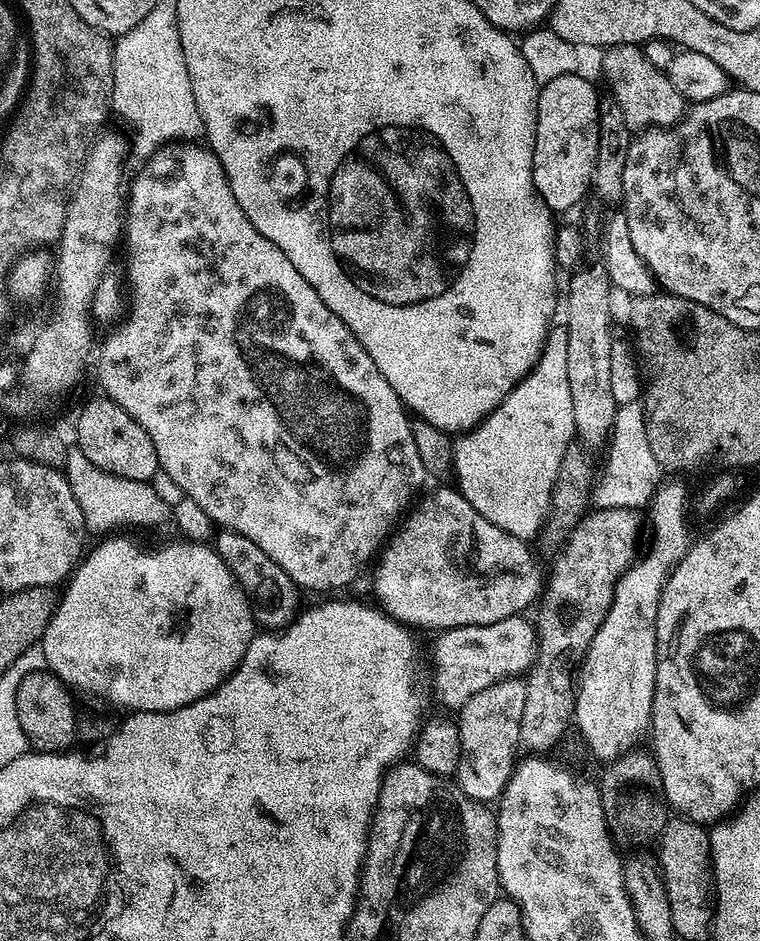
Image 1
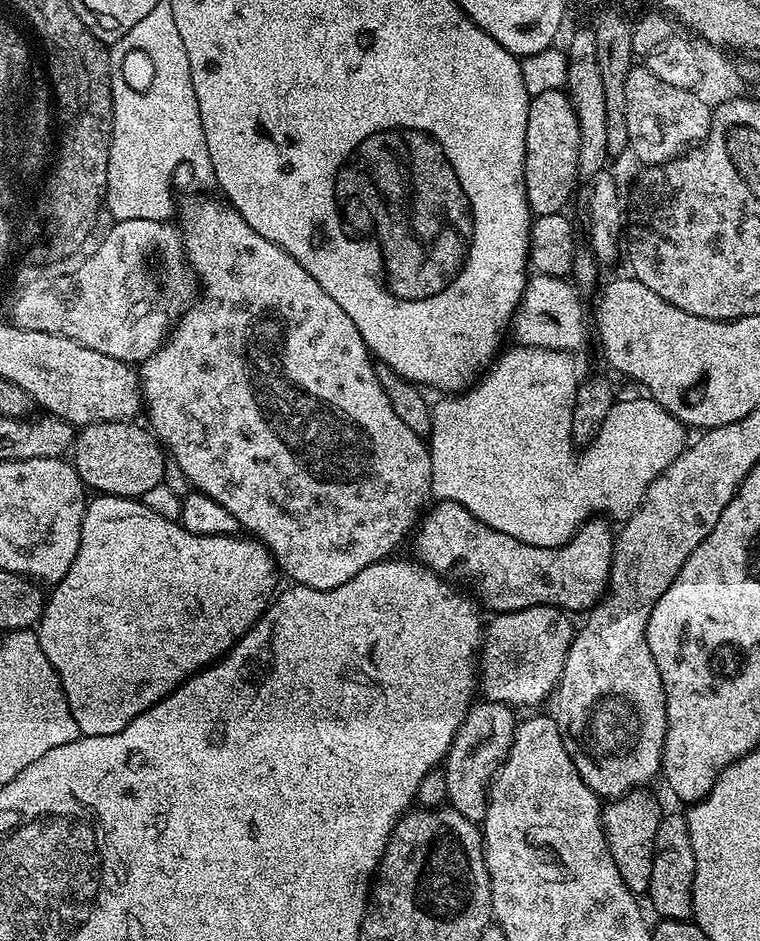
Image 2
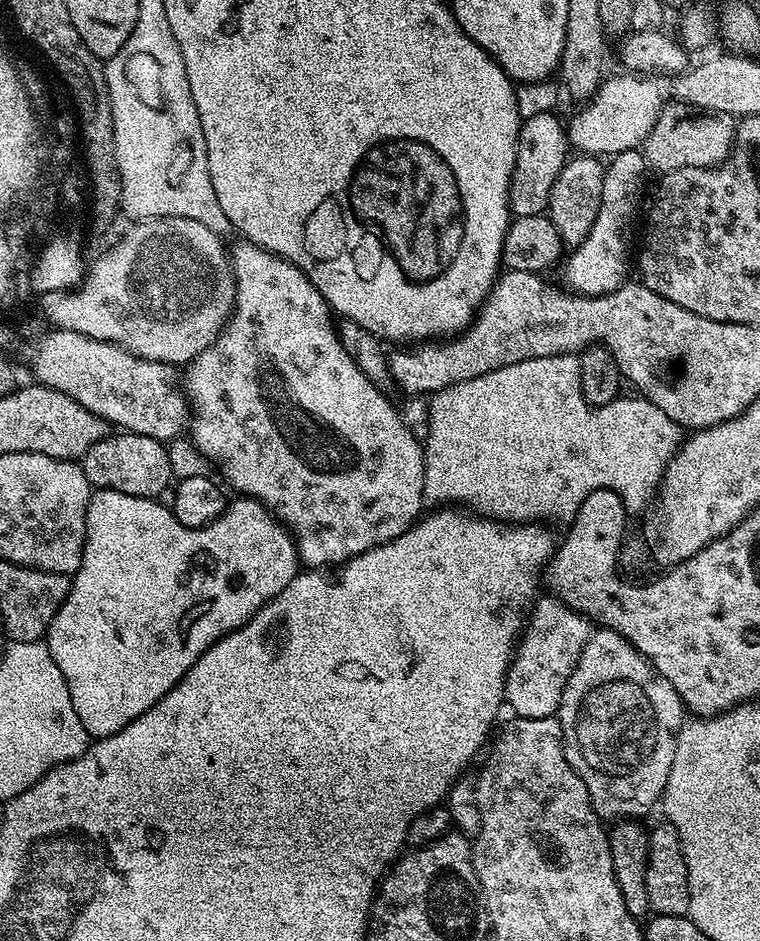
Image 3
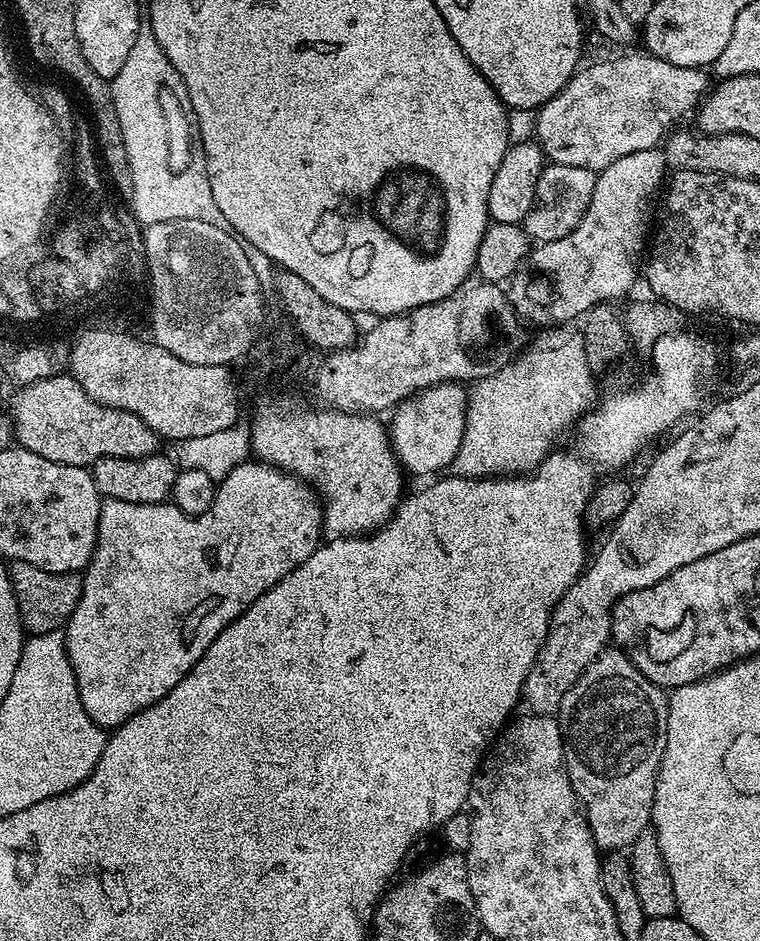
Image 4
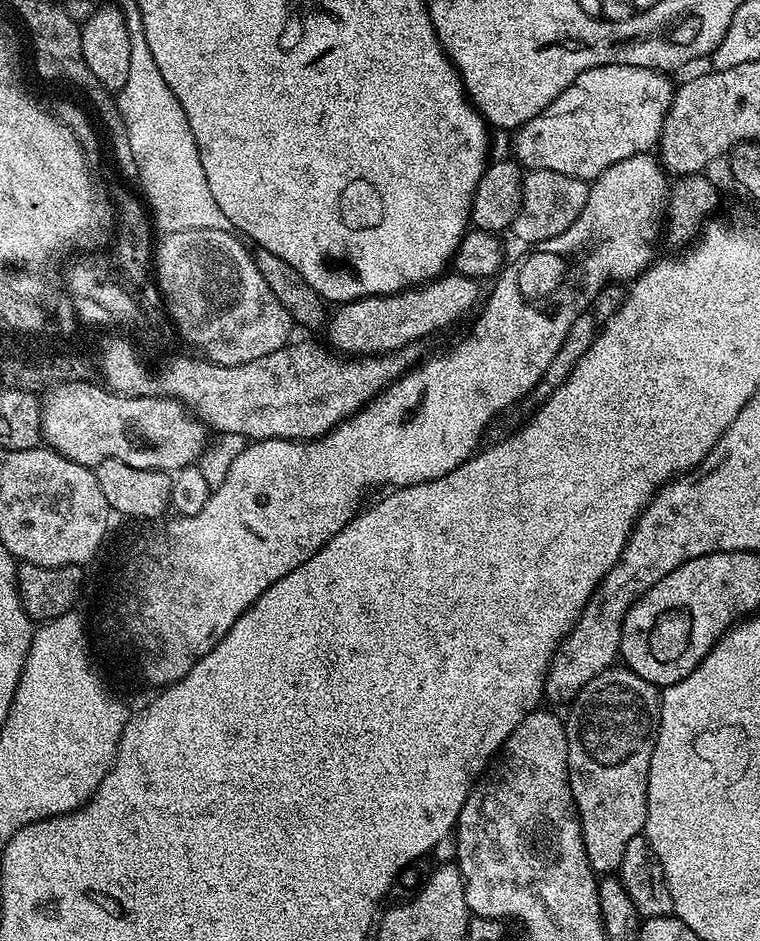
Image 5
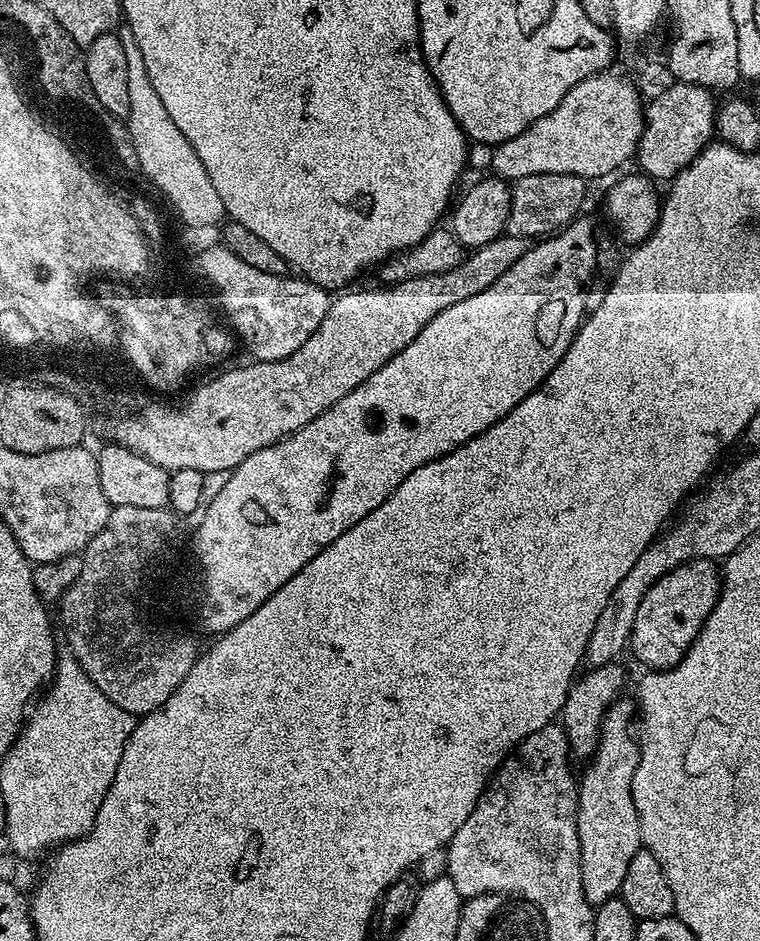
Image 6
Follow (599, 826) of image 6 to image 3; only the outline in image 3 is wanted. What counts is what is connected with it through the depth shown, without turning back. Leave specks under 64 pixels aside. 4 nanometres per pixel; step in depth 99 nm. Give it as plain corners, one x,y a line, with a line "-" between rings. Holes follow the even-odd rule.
613,628
601,629
588,637
562,694
558,719
564,735
564,753
566,762
582,778
601,821
636,820
661,803
670,766
674,766
676,736
686,719
686,709
678,690
660,676
627,638

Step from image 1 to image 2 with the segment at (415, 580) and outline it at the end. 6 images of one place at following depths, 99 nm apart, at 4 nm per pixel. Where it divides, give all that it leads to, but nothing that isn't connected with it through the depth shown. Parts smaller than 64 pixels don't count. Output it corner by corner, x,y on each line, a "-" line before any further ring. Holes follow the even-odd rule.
441,500
433,503
423,513
415,529
415,559
430,571
435,572
437,576
445,577
452,582
465,580
473,588
471,591
475,599
485,609
488,607
489,613
492,614
517,612
539,604
549,604
552,608
561,609
569,614
580,611
583,613
585,610
595,608
606,595
606,577
610,567
610,541
614,536
613,529
608,529
607,523
609,524
609,521
604,518
585,520
562,547
543,548
518,542
518,538
510,538
510,534
502,534
486,526
478,518
474,518
470,510
458,506
458,502

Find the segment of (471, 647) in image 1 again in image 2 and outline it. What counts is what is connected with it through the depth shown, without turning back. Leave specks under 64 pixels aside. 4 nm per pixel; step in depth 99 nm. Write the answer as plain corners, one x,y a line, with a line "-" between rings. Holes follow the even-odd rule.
539,604
533,608
527,608
526,610
518,610
517,612
501,612
491,617
492,625
487,625
486,631
482,636
482,692
484,688
484,694
482,694
484,700
492,700
495,704
506,704
509,706
517,706
521,704
524,708
532,708
535,704
540,704
544,699
551,697
556,691
556,685
560,682
560,675
564,669
564,663
566,662
566,654
570,650
572,645
572,637
574,635
574,624
570,621
569,613
558,609
552,608
549,604

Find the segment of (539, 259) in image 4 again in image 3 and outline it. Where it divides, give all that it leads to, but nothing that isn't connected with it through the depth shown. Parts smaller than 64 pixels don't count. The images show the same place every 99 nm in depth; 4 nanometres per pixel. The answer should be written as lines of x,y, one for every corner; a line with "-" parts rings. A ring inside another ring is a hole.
631,148
611,157
604,169
602,198
598,202
598,214
590,234
581,244
575,245
563,261
563,283
581,296
601,296
613,292
629,279
628,231
640,204
640,191
644,188
646,161
640,148
-
572,252
572,253
571,253
-
568,260
568,261
567,261
-
568,283
568,284
567,284

